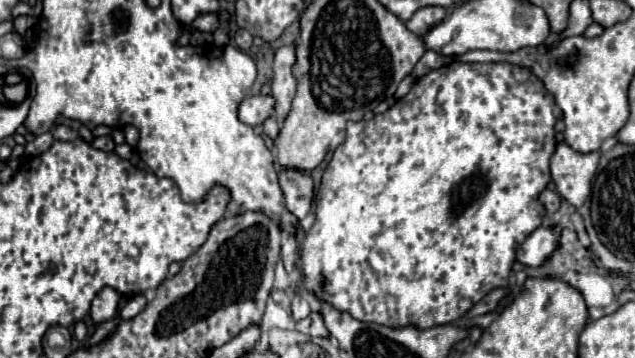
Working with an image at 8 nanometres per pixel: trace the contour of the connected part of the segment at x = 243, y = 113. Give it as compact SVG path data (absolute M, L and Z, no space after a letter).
M247 95L241 99L237 107L237 117L247 123L247 125L261 125L271 113L275 111L275 101L273 97L263 97L263 95Z

